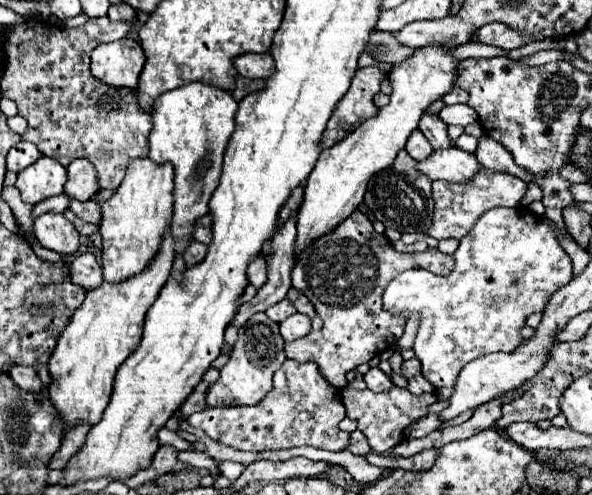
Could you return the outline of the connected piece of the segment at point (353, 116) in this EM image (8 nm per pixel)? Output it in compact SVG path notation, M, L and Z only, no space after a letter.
M377 62L369 68L357 70L347 96L343 96L343 100L337 104L329 128L323 132L321 148L329 148L337 144L351 132L351 128L377 114L373 96L381 90L381 82L385 76L387 74L383 72L383 68L379 68Z

